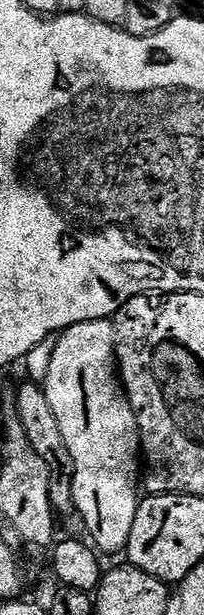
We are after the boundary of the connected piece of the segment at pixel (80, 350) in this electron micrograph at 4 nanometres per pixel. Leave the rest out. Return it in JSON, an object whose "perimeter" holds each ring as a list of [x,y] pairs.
{"perimeter":[[[105,318],[73,324],[54,342],[51,359],[47,362],[47,375],[41,378],[41,385],[49,408],[53,408],[53,416],[57,416],[57,424],[61,424],[61,436],[71,457],[70,469],[75,469],[71,478],[71,498],[75,501],[76,512],[83,517],[86,537],[104,555],[115,554],[118,550],[120,553],[126,551],[141,501],[141,447],[137,416],[127,399],[115,356],[115,327]]]}

